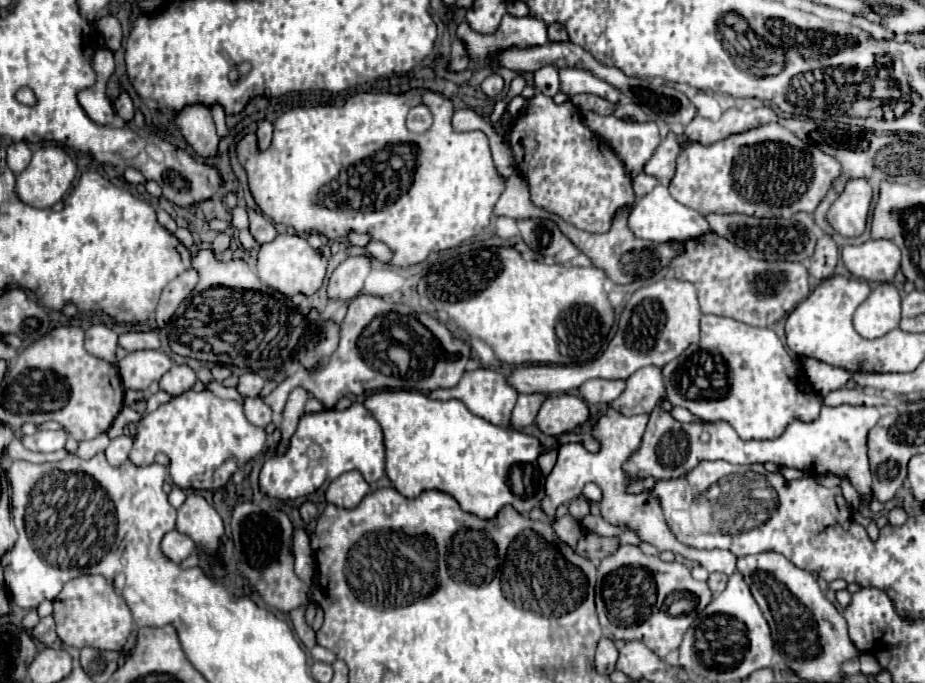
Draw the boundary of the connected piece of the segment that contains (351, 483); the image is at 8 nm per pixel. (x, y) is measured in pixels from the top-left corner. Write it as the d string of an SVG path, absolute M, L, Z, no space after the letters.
M346 472L338 480L332 480L326 488L326 500L340 508L354 508L370 492L368 482L360 472Z

